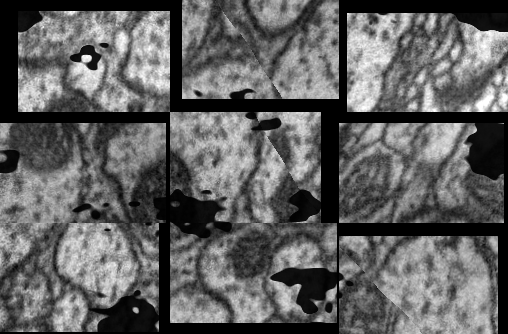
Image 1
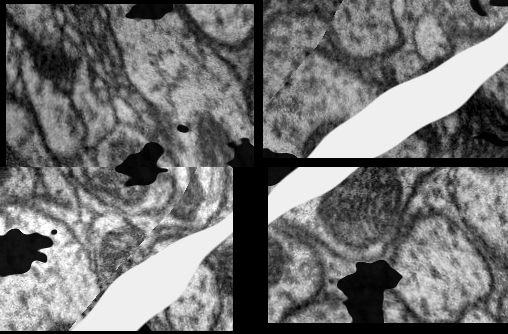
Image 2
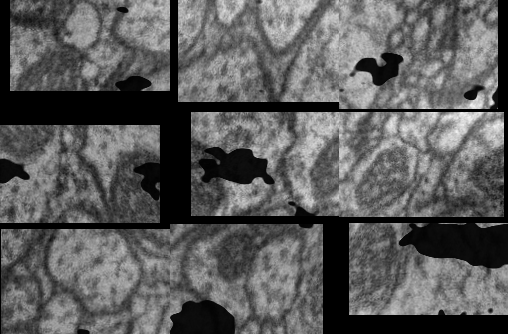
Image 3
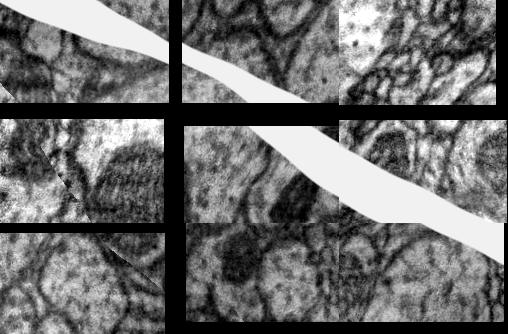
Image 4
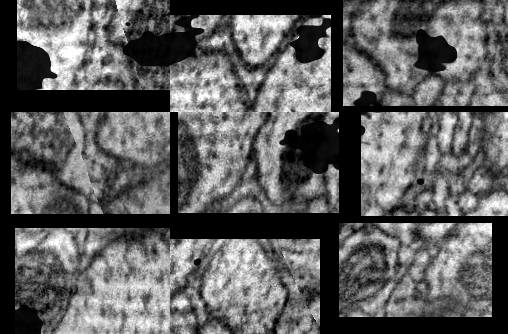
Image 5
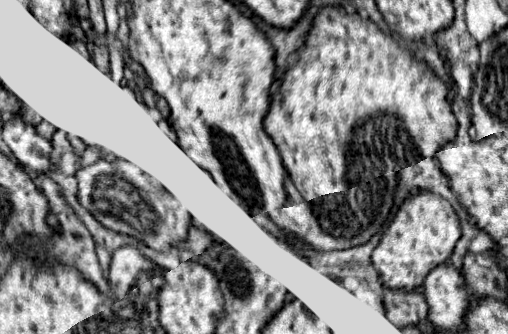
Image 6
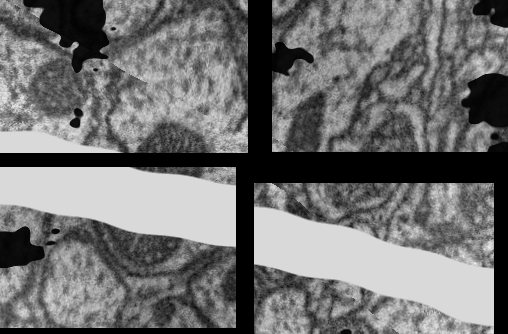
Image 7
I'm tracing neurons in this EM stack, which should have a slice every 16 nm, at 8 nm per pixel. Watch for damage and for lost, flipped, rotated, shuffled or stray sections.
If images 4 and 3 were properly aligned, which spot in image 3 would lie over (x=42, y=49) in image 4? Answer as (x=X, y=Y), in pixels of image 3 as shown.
(x=78, y=39)

